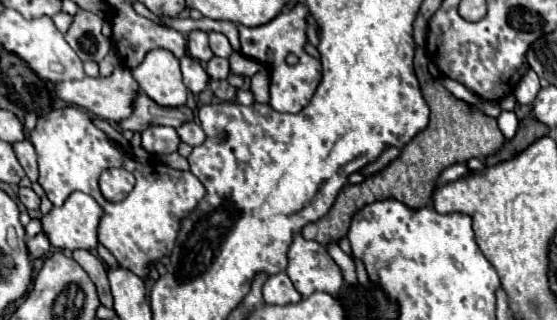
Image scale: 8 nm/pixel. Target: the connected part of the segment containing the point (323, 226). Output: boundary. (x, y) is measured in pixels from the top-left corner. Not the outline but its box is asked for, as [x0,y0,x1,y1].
[302,43,504,245]

